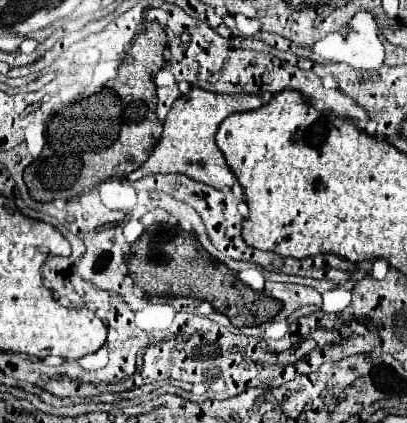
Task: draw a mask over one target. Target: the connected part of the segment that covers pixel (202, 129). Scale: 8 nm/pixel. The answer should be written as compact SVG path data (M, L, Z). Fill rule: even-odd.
M192 87L188 95L178 97L174 101L170 113L164 119L164 131L162 139L154 147L150 159L130 175L126 175L130 181L142 179L152 173L184 173L194 181L202 181L210 187L228 189L234 183L234 173L228 167L224 155L220 153L214 135L218 131L218 125L232 113L250 111L262 107L260 95L218 95L212 91L200 91L198 87Z

